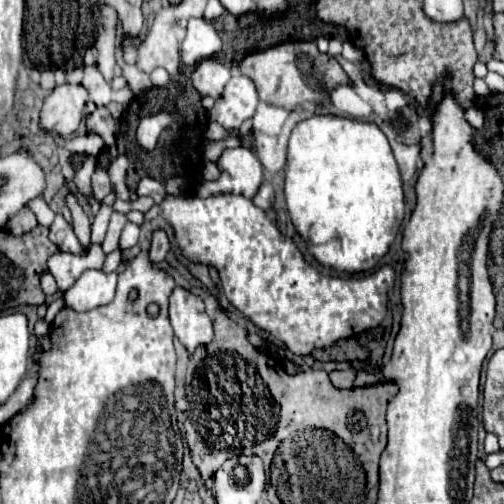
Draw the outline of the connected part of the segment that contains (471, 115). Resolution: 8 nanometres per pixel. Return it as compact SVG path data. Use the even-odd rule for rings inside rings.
M478 106L468 108L468 110L464 112L464 118L466 118L466 122L468 122L472 128L480 128L480 124L484 124L484 114L480 112Z

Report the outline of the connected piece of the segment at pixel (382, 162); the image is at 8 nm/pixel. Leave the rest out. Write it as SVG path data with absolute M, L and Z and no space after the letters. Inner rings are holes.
M338 116L300 122L288 144L286 208L308 252L322 266L348 274L372 270L404 220L402 178L382 130Z

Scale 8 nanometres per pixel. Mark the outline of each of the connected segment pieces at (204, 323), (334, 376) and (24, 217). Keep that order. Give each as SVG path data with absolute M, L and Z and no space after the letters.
M174 288L170 296L170 322L176 338L190 354L214 338L212 320L204 312L204 302L184 288Z
M334 370L330 372L330 382L336 388L350 388L354 386L354 376L356 376L354 370Z
M22 208L12 220L8 220L8 224L6 224L6 228L12 232L12 234L26 234L26 232L30 232L30 230L34 230L38 226L38 220L36 220L36 216L34 216L34 212L32 210L28 210L28 208Z

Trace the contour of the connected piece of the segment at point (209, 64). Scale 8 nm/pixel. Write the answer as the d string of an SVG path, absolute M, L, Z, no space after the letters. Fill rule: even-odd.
M204 60L204 64L198 64L192 74L194 88L202 96L212 96L214 100L222 96L228 80L230 80L230 68L226 68L216 60Z

